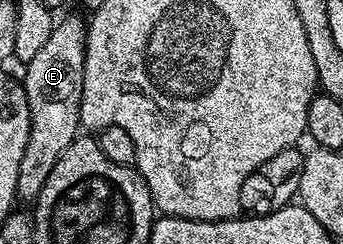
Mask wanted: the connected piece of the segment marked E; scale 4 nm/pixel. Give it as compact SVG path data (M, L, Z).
M67 16L56 23L51 31L51 37L45 41L45 46L22 69L21 83L25 90L25 98L29 102L31 115L31 133L25 146L25 154L21 154L21 166L17 166L16 197L20 201L34 202L39 199L45 181L53 174L53 166L57 166L57 158L65 154L65 150L80 135L79 107L81 106L81 86L85 74L85 46L87 45L87 20L79 16Z

